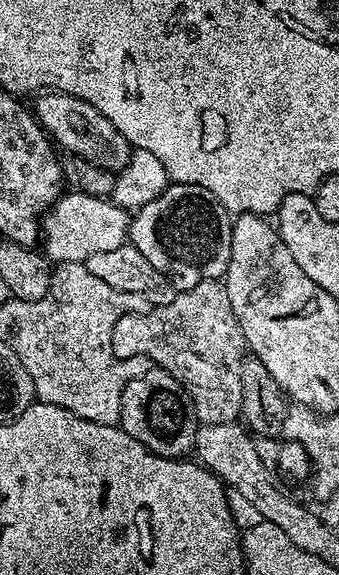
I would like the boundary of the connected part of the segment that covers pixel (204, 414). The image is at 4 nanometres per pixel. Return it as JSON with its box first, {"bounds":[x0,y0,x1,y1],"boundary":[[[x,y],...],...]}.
{"bounds":[111,279,247,424],"boundary":[[[220,279],[204,280],[199,282],[199,286],[178,291],[176,295],[174,300],[169,300],[158,308],[157,305],[150,307],[148,312],[123,314],[123,318],[115,322],[115,330],[111,330],[113,358],[126,360],[132,356],[148,357],[156,367],[171,372],[189,391],[201,424],[234,423],[241,416],[243,406],[241,363],[247,355],[247,345],[239,326],[239,318],[235,318],[235,310],[231,310],[231,298],[227,298],[227,290]]]}

